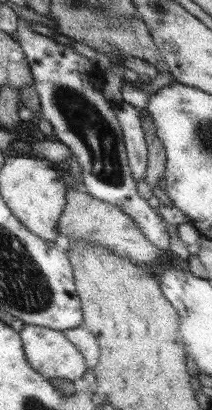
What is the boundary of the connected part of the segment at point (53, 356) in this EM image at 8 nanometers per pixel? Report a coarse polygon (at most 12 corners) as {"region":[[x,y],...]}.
{"region":[[25,324],[29,365],[48,380],[80,383],[88,370],[62,332]]}

